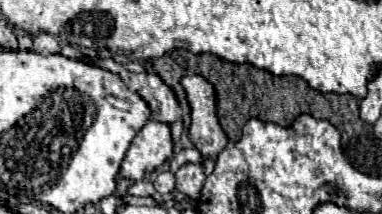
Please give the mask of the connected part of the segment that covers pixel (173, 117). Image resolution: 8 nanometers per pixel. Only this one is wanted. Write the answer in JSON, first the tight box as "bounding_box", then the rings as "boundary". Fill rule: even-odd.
{"bounding_box":[92,57,182,125],"boundary":[[[96,57],[96,59],[92,59],[92,63],[114,73],[114,75],[120,75],[120,79],[126,83],[126,87],[130,91],[138,93],[148,103],[148,107],[152,111],[150,119],[172,125],[174,121],[178,121],[182,117],[176,95],[158,75],[154,75],[154,73],[140,73],[140,75],[130,73],[122,63],[114,61],[112,57],[106,57],[106,59]]]}

